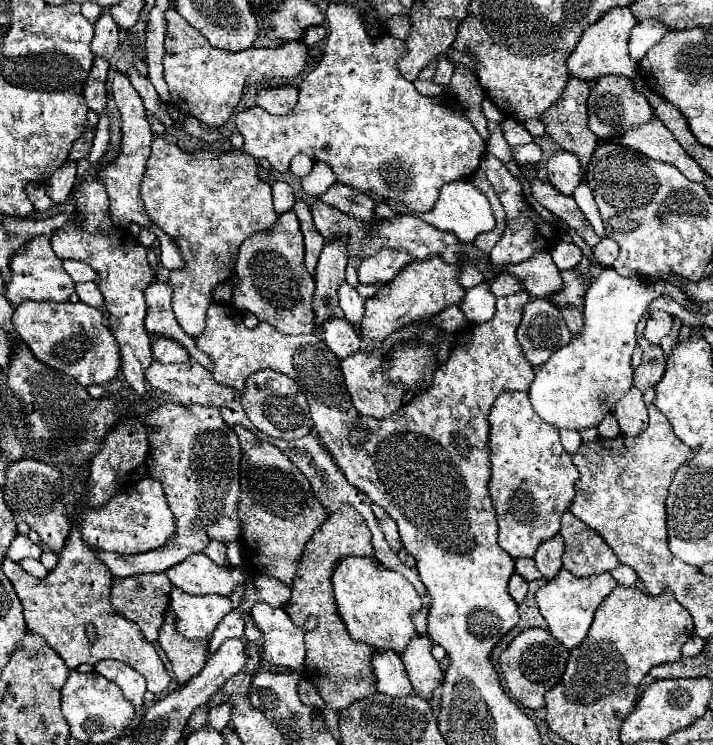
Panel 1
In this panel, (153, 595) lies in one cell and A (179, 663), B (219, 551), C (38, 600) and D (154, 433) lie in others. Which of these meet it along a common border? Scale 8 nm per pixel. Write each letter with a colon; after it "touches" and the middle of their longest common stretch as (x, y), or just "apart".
A: touches (161, 624)
B: apart
C: touches (125, 616)
D: touches (139, 574)

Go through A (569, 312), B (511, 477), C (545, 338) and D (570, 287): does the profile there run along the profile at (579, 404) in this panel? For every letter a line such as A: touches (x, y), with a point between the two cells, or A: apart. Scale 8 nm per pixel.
A: touches (582, 322)
B: touches (539, 416)
C: touches (554, 351)
D: touches (586, 291)

